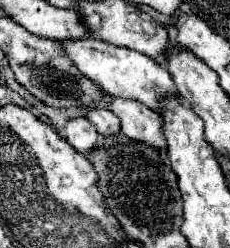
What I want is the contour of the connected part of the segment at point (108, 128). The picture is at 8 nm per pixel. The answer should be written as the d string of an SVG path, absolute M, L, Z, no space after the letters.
M106 108L86 110L86 118L98 128L98 132L102 136L112 136L112 134L120 132L120 120L112 112L108 112Z

